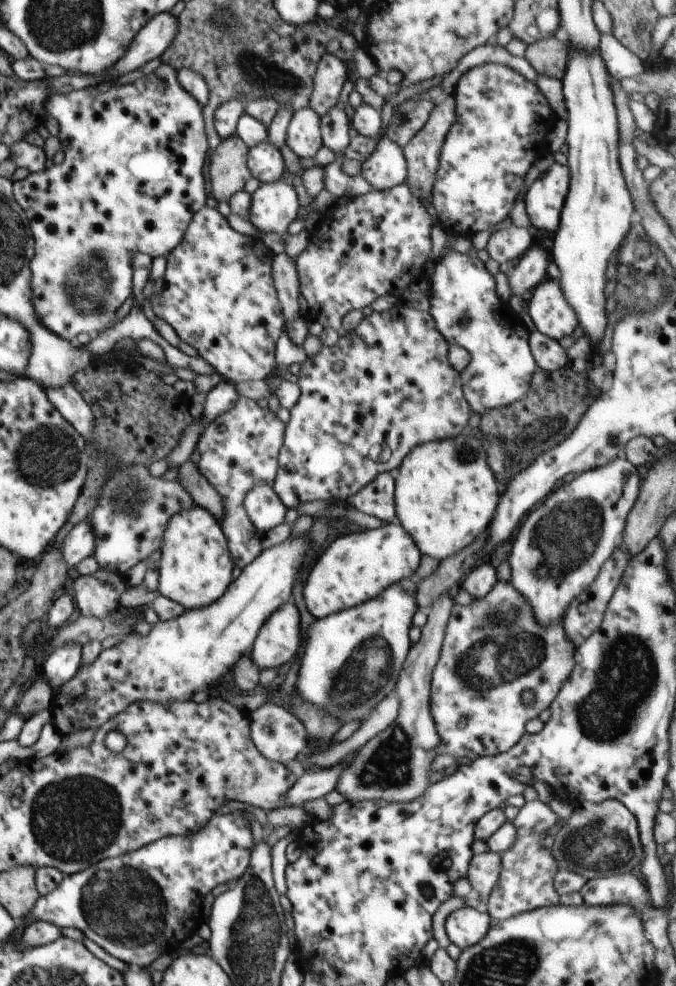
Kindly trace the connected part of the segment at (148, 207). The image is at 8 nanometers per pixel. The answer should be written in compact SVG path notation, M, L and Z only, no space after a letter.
M164 64L133 84L103 83L85 89L73 90L67 94L55 94L45 102L47 115L56 118L60 126L58 138L64 152L64 160L60 165L54 164L51 168L30 173L27 178L21 181L14 181L13 193L16 202L24 209L31 222L31 230L35 239L35 255L29 262L35 313L39 316L39 321L42 321L43 325L46 325L55 335L75 341L75 337L80 332L88 332L93 339L105 329L110 328L117 310L133 296L131 256L136 253L146 253L152 258L166 256L180 244L194 214L206 206L208 198L206 197L206 178L204 178L204 158L208 154L209 142L205 133L203 108L191 94L188 94L187 90L179 85L177 72Z

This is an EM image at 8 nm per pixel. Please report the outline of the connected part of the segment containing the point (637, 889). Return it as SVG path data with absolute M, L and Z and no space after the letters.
M631 873L588 879L579 892L590 906L630 905L642 920L654 910L647 886Z

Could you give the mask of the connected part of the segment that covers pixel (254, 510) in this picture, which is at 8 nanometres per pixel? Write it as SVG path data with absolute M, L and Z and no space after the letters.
M255 485L244 497L244 508L260 534L284 522L287 506L280 500L273 487Z

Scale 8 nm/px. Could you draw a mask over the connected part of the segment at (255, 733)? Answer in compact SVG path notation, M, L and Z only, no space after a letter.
M270 694L267 703L249 717L251 739L266 758L287 766L300 752L305 752L305 726L290 711L274 704Z

